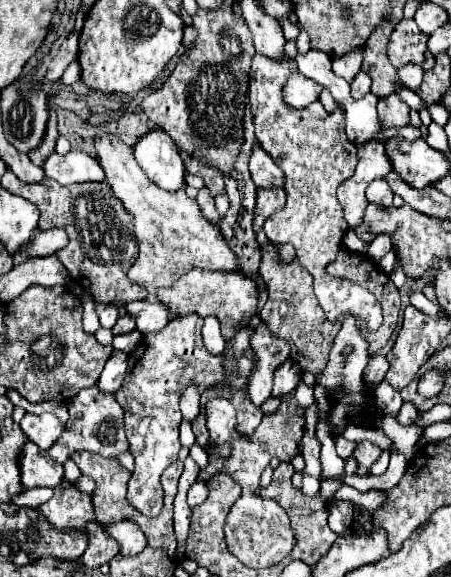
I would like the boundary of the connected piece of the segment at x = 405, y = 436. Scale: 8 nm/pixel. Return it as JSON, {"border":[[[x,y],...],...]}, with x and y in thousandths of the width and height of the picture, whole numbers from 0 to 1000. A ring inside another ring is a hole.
{"border":[[[849,719],[845,726],[849,733],[849,750],[871,764],[876,778],[889,782],[902,795],[911,795],[920,789],[920,768],[929,764],[933,750],[938,750],[938,740],[929,740],[925,733],[916,737],[885,737],[880,730],[880,719]]]}

